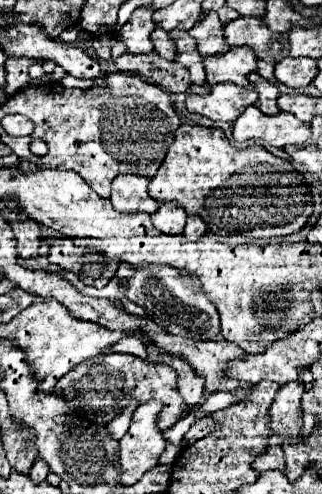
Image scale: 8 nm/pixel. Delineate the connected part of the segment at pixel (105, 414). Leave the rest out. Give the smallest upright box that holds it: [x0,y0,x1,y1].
[56,353,182,429]

